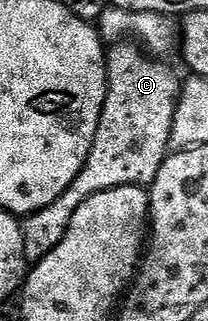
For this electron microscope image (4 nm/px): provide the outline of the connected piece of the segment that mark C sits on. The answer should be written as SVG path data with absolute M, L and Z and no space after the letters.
M119 41L112 46L115 48L107 51L107 96L101 121L97 125L97 137L93 141L93 149L89 149L89 157L81 173L75 178L73 185L69 185L69 189L65 189L65 193L61 193L61 197L53 201L53 205L22 220L25 257L28 264L41 262L45 257L49 257L49 253L53 253L53 249L57 249L57 245L61 245L69 229L69 221L73 221L73 213L85 201L89 201L89 197L118 187L147 187L155 180L157 169L161 169L161 165L172 150L173 117L177 112L181 79L175 76L173 68L163 64L162 58L152 57L146 50L130 45L135 46L127 41Z

